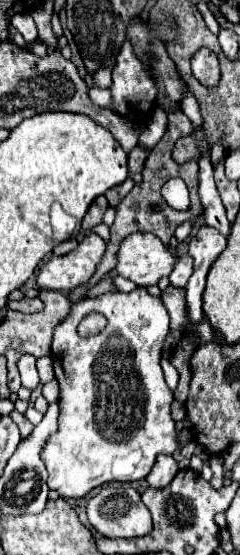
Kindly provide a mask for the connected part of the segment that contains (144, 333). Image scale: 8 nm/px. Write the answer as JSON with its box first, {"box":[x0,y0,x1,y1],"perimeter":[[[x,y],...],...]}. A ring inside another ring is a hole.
{"box":[40,288,176,498],"perimeter":[[[138,288],[130,294],[124,292],[116,292],[116,294],[102,294],[98,298],[84,298],[82,302],[74,304],[72,310],[68,312],[68,316],[54,328],[54,340],[52,340],[52,360],[54,360],[54,372],[56,372],[56,380],[60,386],[60,416],[58,416],[58,430],[48,438],[48,444],[44,444],[44,452],[40,454],[46,468],[48,468],[48,488],[58,490],[64,498],[82,498],[86,496],[92,488],[102,486],[104,482],[134,482],[134,480],[142,480],[148,476],[148,472],[152,470],[152,464],[156,464],[156,456],[166,454],[172,456],[176,446],[176,422],[170,414],[170,404],[172,404],[172,392],[164,380],[164,372],[160,368],[160,358],[162,358],[162,346],[164,340],[168,336],[168,312],[162,304],[162,300],[158,296],[150,296],[146,288]],[[92,312],[100,312],[102,316],[108,318],[108,326],[98,334],[98,336],[90,336],[90,338],[80,338],[76,328],[82,322],[82,318],[86,318]]]}

